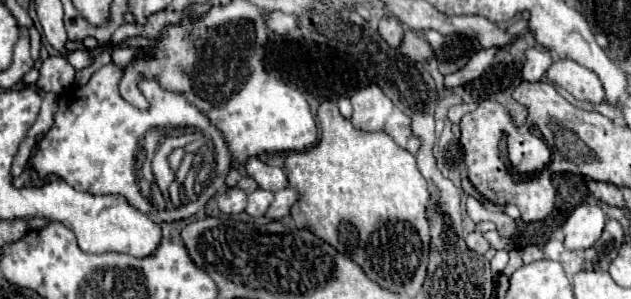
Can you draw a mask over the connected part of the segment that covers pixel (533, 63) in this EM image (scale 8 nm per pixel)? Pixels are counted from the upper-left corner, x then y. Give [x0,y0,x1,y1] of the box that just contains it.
[522,47,552,81]

